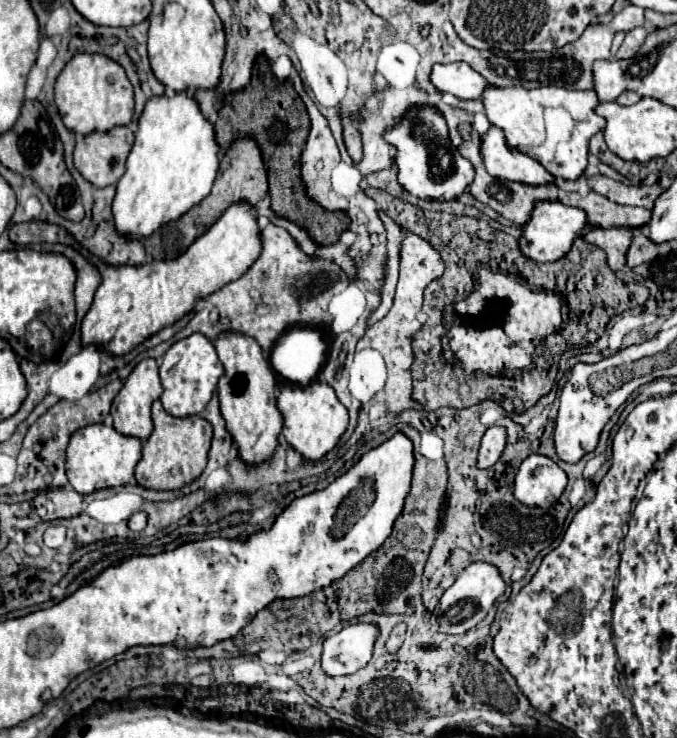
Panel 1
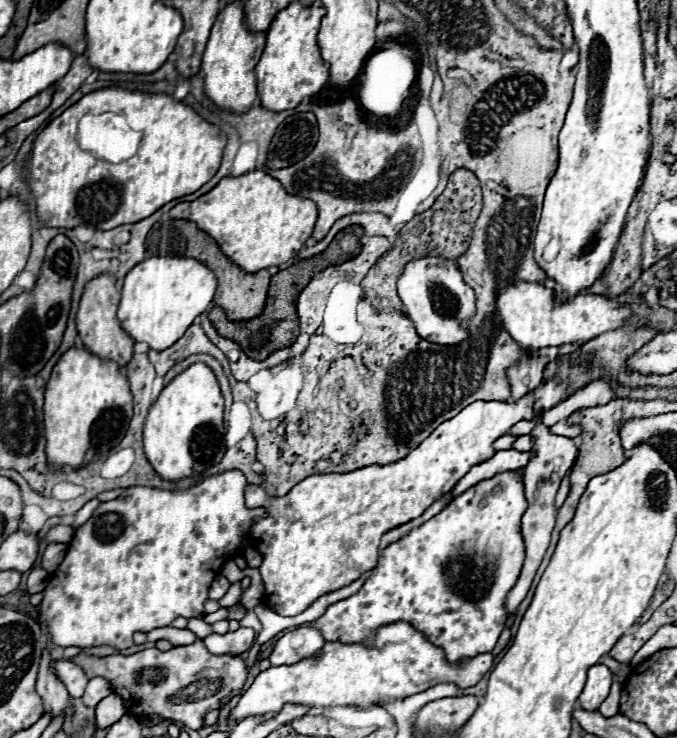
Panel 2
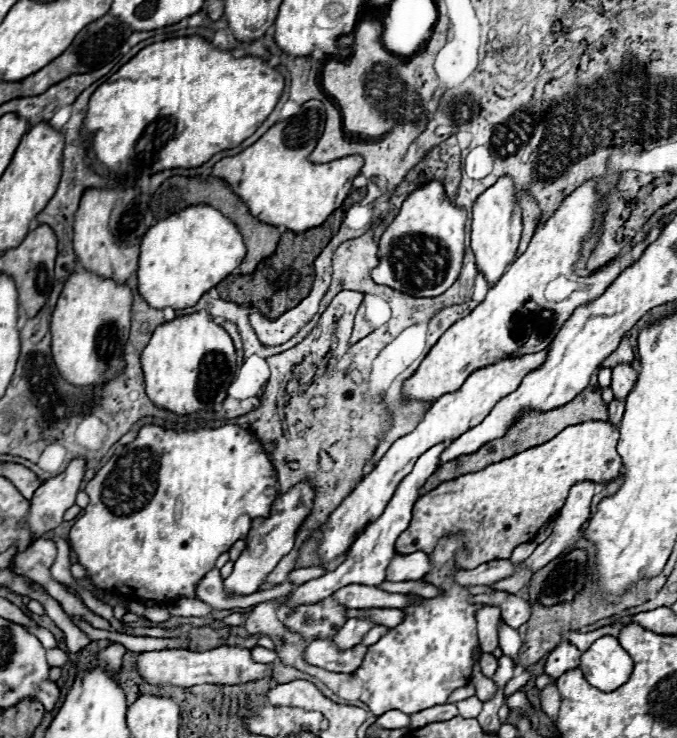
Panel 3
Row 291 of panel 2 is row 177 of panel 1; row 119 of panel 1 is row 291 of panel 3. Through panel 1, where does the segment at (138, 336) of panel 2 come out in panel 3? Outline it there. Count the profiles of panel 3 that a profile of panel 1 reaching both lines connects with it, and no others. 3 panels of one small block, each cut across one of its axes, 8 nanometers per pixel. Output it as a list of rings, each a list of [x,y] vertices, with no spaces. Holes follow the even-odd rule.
[[[196,204],[192,208],[182,208],[180,212],[166,216],[164,220],[158,220],[142,236],[140,264],[138,264],[138,290],[152,308],[158,308],[158,310],[166,306],[172,306],[174,310],[190,308],[200,300],[204,292],[216,286],[224,276],[232,274],[232,270],[242,264],[244,256],[246,256],[246,246],[244,246],[240,230],[220,210],[212,208],[210,204]]]

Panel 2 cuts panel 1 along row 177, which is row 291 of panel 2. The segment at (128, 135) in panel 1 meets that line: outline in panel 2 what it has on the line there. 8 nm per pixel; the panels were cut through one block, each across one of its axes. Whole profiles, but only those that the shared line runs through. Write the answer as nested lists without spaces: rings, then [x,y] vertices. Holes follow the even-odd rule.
[[[100,274],[98,278],[90,280],[86,284],[84,294],[80,298],[80,304],[78,304],[76,326],[78,326],[78,334],[84,342],[84,346],[92,354],[96,354],[104,360],[116,360],[120,366],[126,366],[132,358],[134,338],[130,338],[122,330],[120,320],[116,318],[116,310],[118,310],[118,304],[120,304],[120,292],[122,292],[122,280],[118,280],[112,274]]]

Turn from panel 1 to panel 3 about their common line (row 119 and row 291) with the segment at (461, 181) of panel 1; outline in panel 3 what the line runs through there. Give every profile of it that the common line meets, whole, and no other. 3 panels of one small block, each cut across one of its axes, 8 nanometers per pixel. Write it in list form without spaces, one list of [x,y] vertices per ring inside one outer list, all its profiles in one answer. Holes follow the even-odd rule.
[[[430,180],[416,188],[402,202],[400,212],[380,236],[380,260],[370,272],[372,280],[416,298],[440,296],[460,274],[464,258],[464,224],[466,210],[450,204],[440,180]]]

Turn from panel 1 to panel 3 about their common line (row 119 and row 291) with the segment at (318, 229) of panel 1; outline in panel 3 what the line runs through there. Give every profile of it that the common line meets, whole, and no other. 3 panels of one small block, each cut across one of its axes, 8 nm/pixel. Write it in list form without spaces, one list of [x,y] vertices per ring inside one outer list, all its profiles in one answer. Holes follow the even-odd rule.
[[[358,188],[354,192],[348,194],[348,198],[344,200],[344,204],[340,208],[336,208],[332,212],[332,216],[322,224],[322,226],[316,226],[316,228],[310,228],[302,234],[294,234],[294,232],[284,232],[280,242],[278,242],[278,248],[276,252],[264,260],[254,274],[248,274],[244,278],[244,284],[246,288],[242,290],[236,290],[236,274],[230,274],[226,276],[216,288],[218,288],[218,294],[220,298],[224,300],[230,300],[230,302],[238,302],[238,304],[252,304],[252,308],[258,308],[264,316],[268,318],[278,318],[282,316],[284,312],[296,308],[310,292],[310,286],[314,282],[314,272],[312,272],[312,264],[316,260],[316,256],[322,252],[322,248],[328,244],[328,240],[338,232],[340,228],[340,222],[346,214],[346,210],[354,204],[358,204],[362,198],[366,196],[366,188]]]

